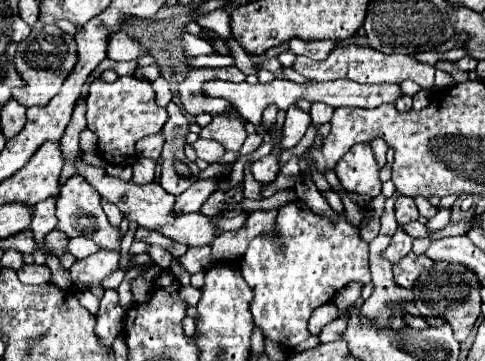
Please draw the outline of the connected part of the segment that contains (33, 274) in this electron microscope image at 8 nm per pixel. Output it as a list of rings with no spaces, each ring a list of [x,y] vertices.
[[[24,264],[20,270],[18,270],[18,276],[20,276],[20,280],[24,282],[24,284],[46,284],[46,282],[50,282],[50,276],[52,276],[52,272],[50,272],[50,268],[46,266],[46,264]]]

